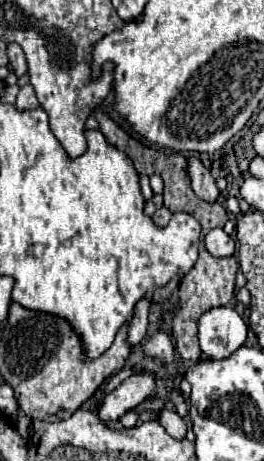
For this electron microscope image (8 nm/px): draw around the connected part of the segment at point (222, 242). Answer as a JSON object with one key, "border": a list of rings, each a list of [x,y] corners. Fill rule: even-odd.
{"border":[[[212,229],[206,235],[206,249],[214,257],[232,257],[234,255],[234,241],[230,235],[224,233],[224,229]]]}

